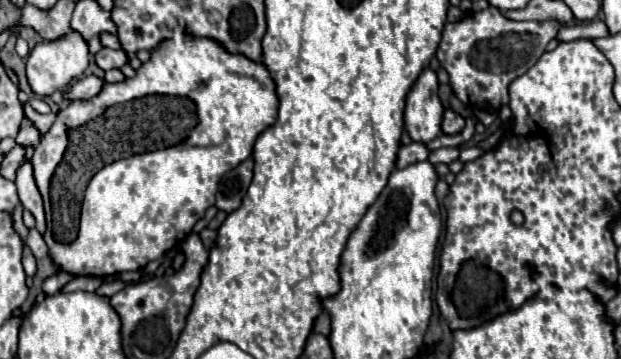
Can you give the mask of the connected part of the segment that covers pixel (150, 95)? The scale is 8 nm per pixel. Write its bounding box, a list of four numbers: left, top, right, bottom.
[32,24,278,276]

